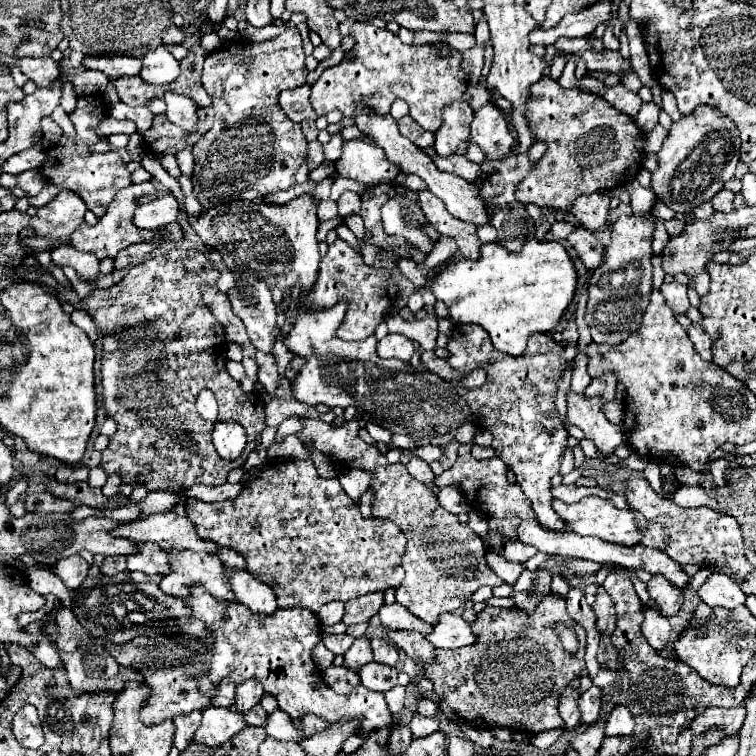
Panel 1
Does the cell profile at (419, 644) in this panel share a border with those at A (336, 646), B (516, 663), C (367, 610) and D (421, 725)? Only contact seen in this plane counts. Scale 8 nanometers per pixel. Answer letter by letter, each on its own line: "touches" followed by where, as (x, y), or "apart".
A: apart
B: touches (433, 659)
C: apart
D: apart

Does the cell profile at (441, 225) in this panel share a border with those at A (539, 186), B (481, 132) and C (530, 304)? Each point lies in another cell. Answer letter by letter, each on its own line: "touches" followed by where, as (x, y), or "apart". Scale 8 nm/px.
A: apart
B: apart
C: touches (470, 257)

